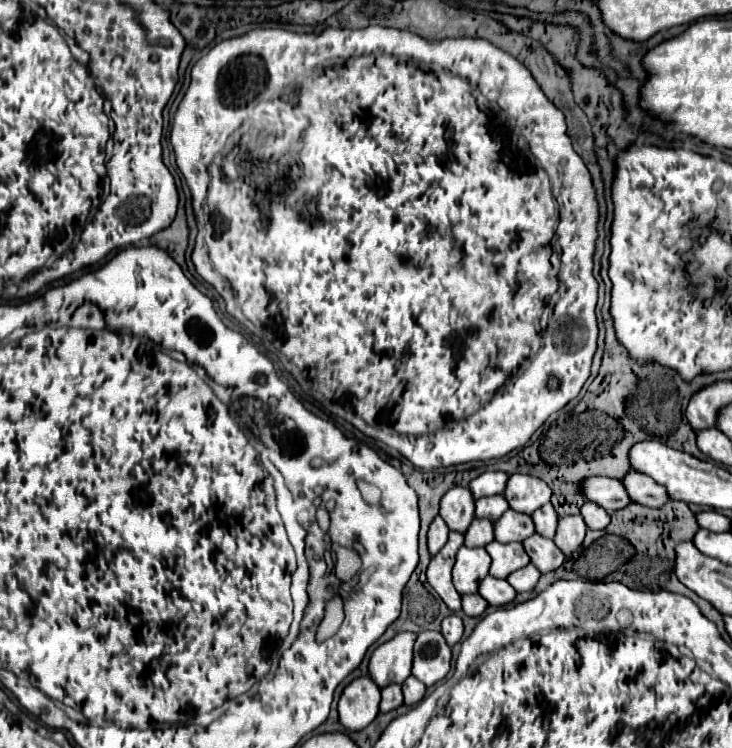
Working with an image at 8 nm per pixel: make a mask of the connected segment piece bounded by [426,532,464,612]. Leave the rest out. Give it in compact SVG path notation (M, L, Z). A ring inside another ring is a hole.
M450 532L448 542L444 548L432 558L428 570L426 570L426 580L428 584L436 590L436 594L444 600L444 604L452 612L460 612L460 596L456 594L456 588L452 584L452 566L454 566L454 556L458 548L464 544L464 536L460 532Z

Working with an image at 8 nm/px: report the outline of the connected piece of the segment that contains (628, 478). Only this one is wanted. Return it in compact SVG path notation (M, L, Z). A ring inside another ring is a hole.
M630 470L630 474L626 474L622 478L622 484L626 486L626 492L630 494L630 500L632 502L638 502L642 506L656 508L656 506L662 506L664 502L670 500L668 494L666 494L666 490L662 486L658 486L646 474L640 474L640 472Z

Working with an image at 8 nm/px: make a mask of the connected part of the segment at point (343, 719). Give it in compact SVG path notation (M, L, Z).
M356 678L350 682L338 702L338 714L340 724L348 732L364 730L376 716L378 716L378 704L380 704L380 688L368 678Z

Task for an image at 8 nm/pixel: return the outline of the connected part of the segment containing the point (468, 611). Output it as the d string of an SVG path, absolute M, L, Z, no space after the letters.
M478 594L462 596L462 610L466 616L482 616L488 608L488 602Z

